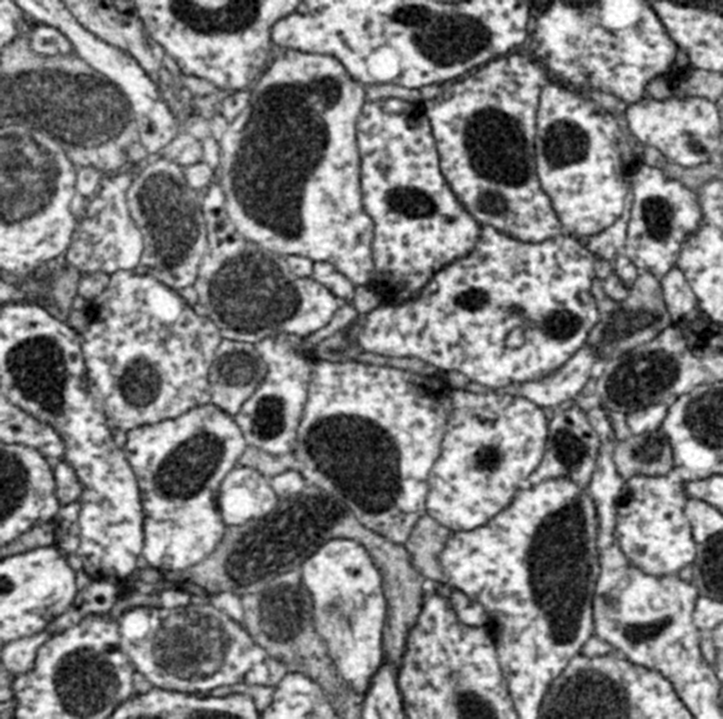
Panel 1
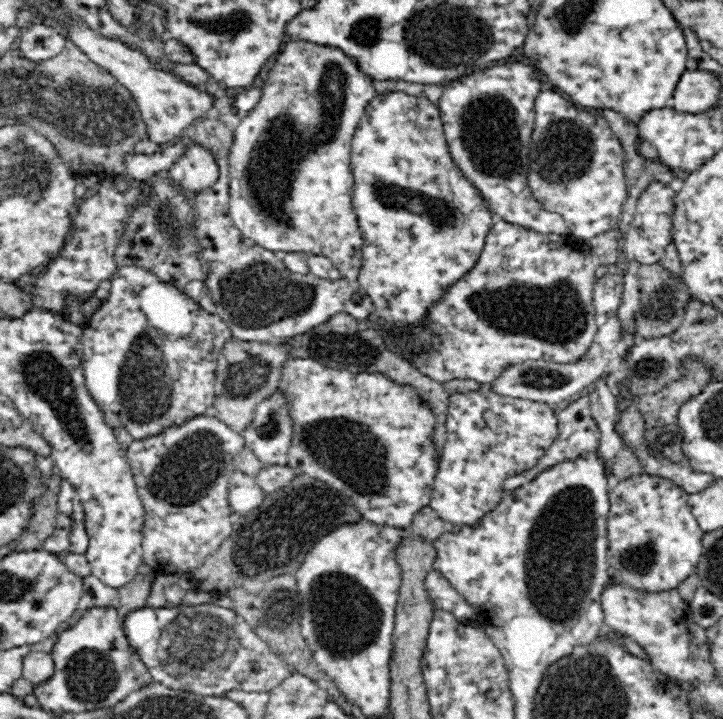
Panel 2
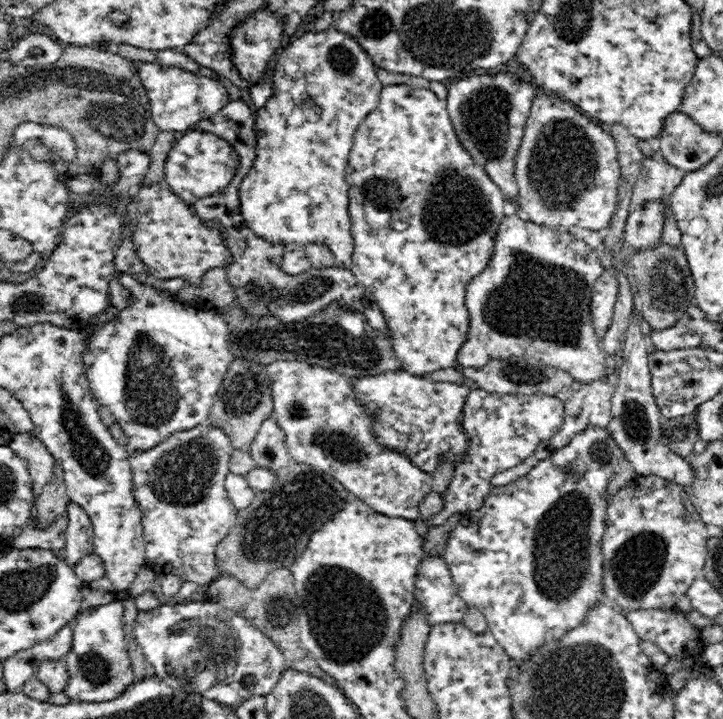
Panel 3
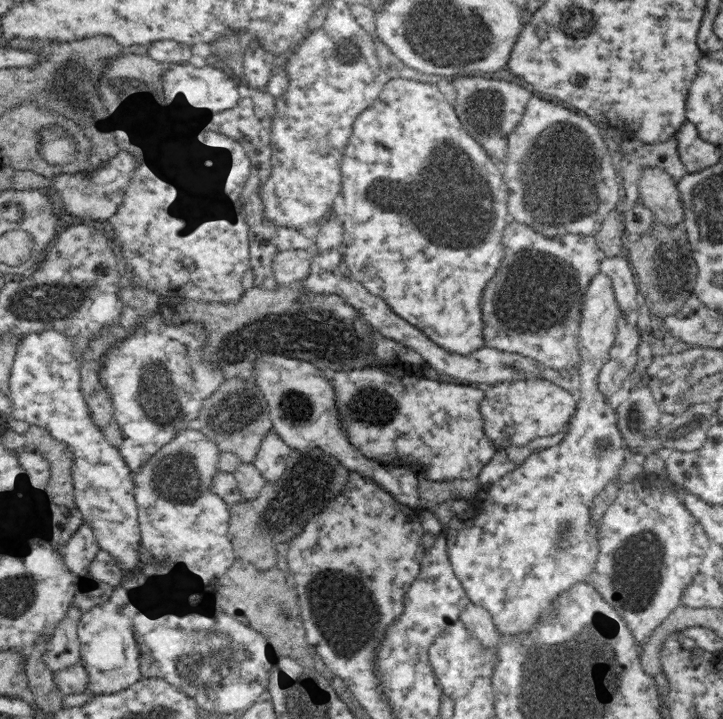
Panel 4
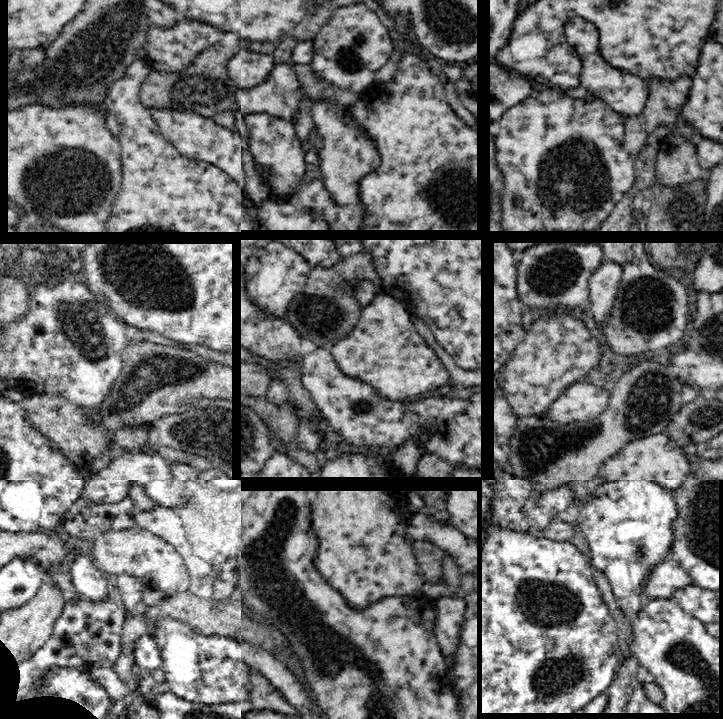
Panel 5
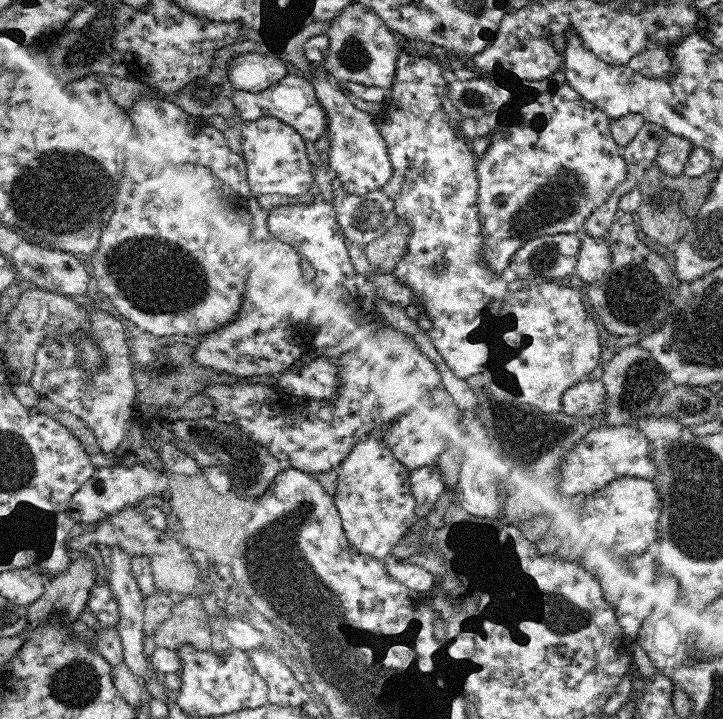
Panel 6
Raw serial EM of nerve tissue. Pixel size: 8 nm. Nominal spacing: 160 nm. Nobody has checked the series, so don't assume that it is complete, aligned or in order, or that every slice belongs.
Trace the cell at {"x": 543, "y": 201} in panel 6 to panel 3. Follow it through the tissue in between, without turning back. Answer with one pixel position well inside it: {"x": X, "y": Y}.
{"x": 568, "y": 174}

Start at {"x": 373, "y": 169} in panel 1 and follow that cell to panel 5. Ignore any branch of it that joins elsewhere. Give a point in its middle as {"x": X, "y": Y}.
{"x": 425, "y": 222}

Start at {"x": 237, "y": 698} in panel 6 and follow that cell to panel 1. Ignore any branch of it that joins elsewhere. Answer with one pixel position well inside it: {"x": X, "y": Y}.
{"x": 191, "y": 649}

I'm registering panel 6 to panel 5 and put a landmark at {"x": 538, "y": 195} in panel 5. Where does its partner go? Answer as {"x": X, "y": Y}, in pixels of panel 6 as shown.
{"x": 525, "y": 200}

